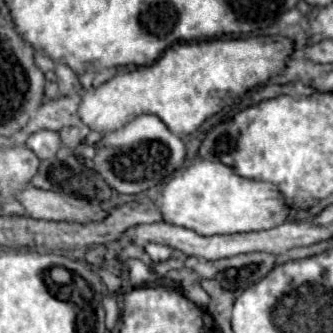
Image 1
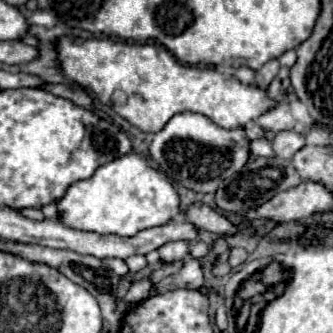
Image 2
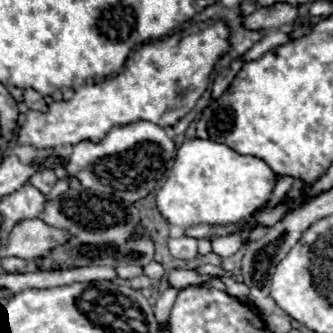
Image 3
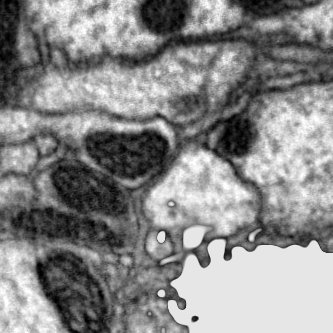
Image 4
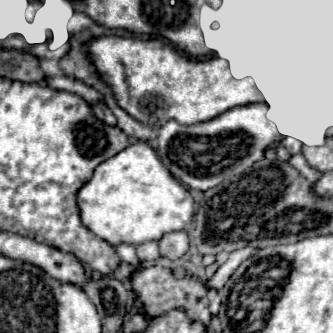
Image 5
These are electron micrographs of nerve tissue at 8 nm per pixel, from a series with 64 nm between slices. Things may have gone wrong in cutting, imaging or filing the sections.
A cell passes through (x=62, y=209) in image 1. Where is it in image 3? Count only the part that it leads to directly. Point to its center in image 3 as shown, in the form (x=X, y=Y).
(x=31, y=238)

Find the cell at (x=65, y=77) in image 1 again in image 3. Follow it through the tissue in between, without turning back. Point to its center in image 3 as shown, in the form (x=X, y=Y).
(x=33, y=99)

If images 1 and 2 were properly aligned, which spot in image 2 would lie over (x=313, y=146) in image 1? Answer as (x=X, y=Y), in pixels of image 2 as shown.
(x=19, y=146)

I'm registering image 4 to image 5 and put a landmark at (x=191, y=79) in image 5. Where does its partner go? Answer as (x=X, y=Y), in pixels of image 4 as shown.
(x=141, y=77)

